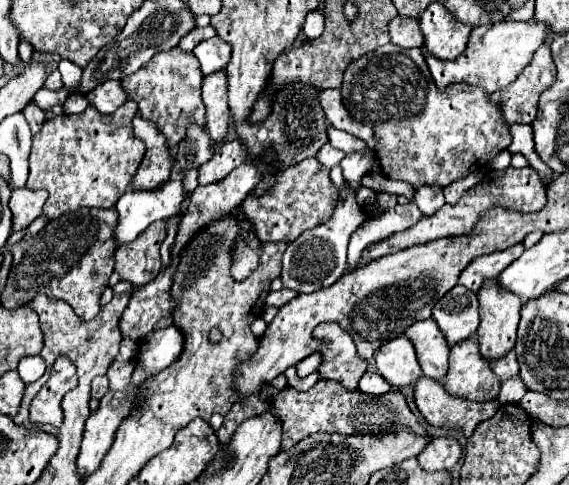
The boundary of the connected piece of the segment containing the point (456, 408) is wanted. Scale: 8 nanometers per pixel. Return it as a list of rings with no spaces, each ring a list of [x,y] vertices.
[[[422,376],[416,382],[414,400],[416,400],[416,406],[418,406],[420,414],[426,418],[426,422],[430,426],[446,430],[446,432],[460,432],[464,436],[472,434],[472,430],[480,422],[492,418],[492,414],[496,414],[496,410],[500,408],[500,402],[496,402],[496,400],[492,400],[492,402],[468,402],[464,398],[450,396],[446,390],[442,390],[442,384],[438,380],[432,380],[432,378],[426,378],[426,376]]]

